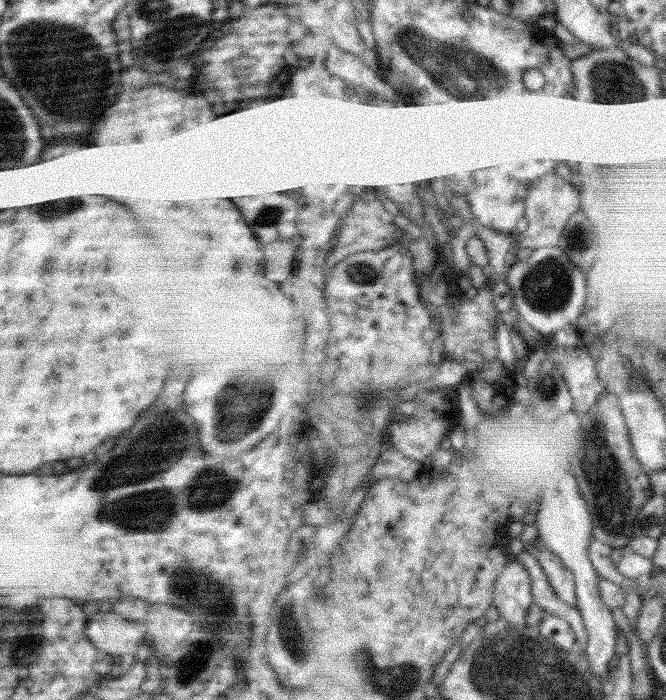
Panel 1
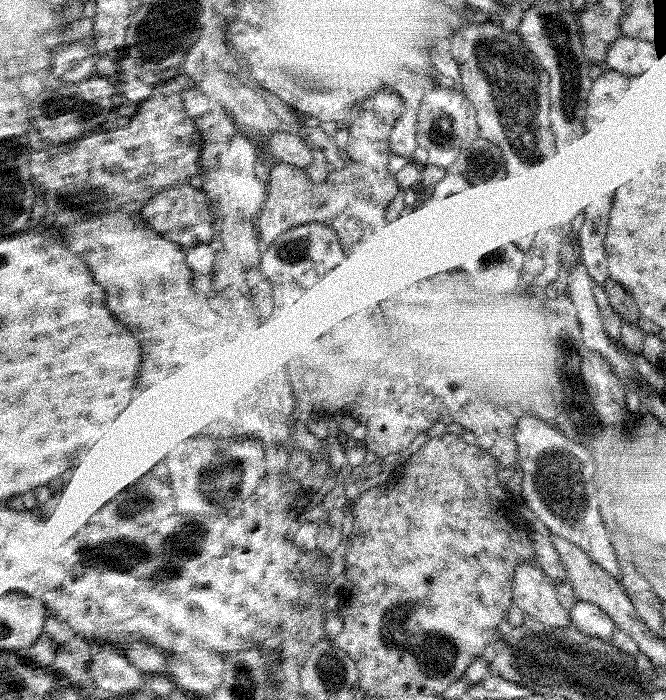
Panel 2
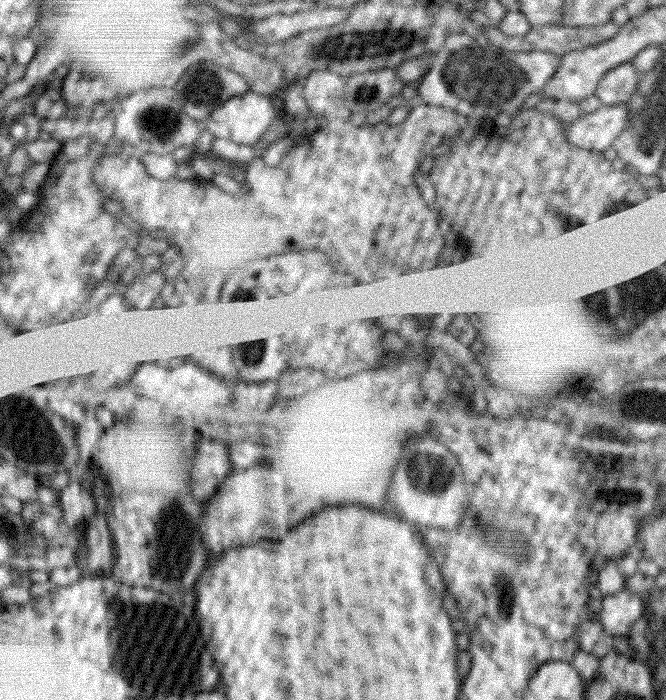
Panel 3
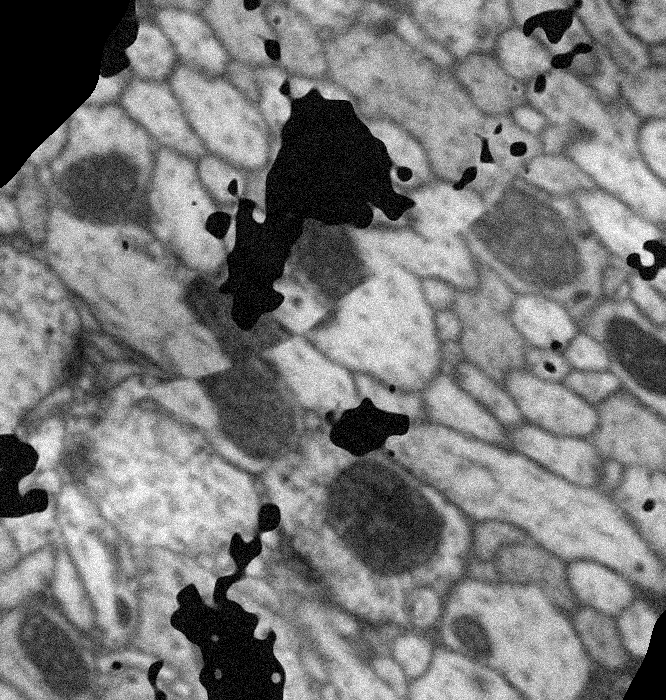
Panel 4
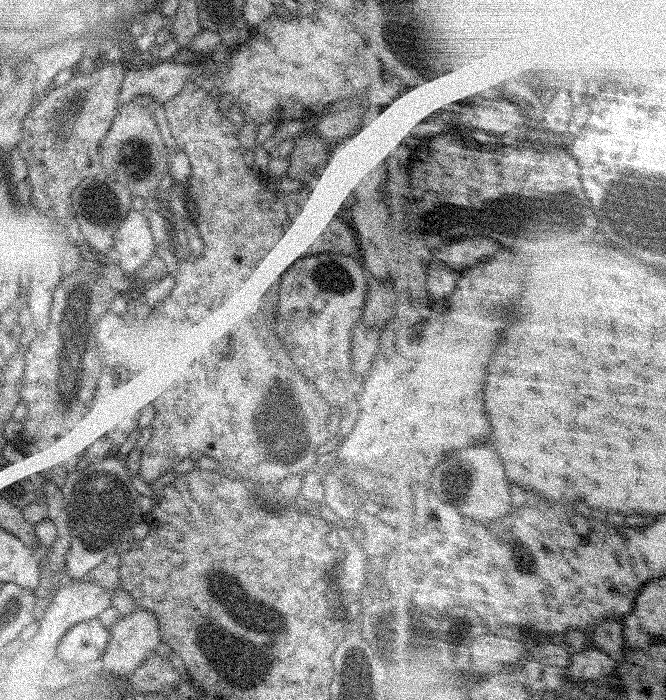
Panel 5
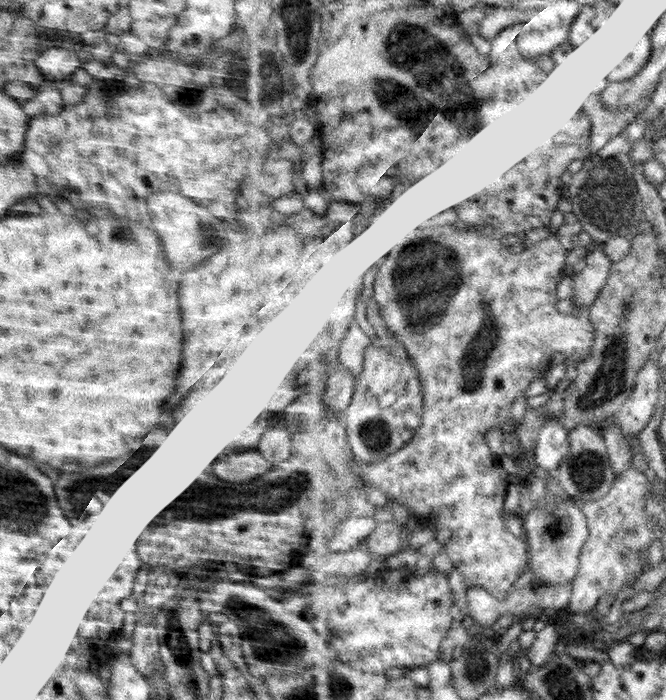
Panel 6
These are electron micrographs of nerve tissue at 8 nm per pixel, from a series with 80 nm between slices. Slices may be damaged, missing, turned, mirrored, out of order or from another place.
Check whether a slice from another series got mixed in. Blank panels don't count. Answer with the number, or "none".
4

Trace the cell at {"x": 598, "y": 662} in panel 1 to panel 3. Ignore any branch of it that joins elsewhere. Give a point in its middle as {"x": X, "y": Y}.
{"x": 471, "y": 79}

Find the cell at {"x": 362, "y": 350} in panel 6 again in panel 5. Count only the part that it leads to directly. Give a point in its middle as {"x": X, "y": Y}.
{"x": 365, "y": 341}

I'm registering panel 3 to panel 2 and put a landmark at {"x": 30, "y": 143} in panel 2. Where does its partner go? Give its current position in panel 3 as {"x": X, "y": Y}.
{"x": 113, "y": 584}

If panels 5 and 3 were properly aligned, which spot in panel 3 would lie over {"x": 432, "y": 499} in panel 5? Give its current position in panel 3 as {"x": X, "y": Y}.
{"x": 457, "y": 448}

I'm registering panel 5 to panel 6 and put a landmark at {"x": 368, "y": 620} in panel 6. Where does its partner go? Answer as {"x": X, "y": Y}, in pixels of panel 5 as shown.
{"x": 326, "y": 68}

